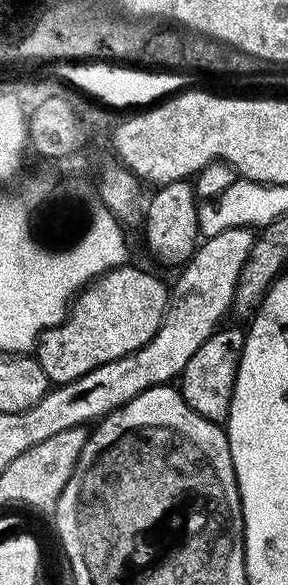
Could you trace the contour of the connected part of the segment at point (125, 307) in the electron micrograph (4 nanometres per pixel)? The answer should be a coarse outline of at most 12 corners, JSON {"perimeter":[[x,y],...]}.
{"perimeter":[[131,265],[84,286],[33,354],[52,384],[137,352],[168,283]]}

